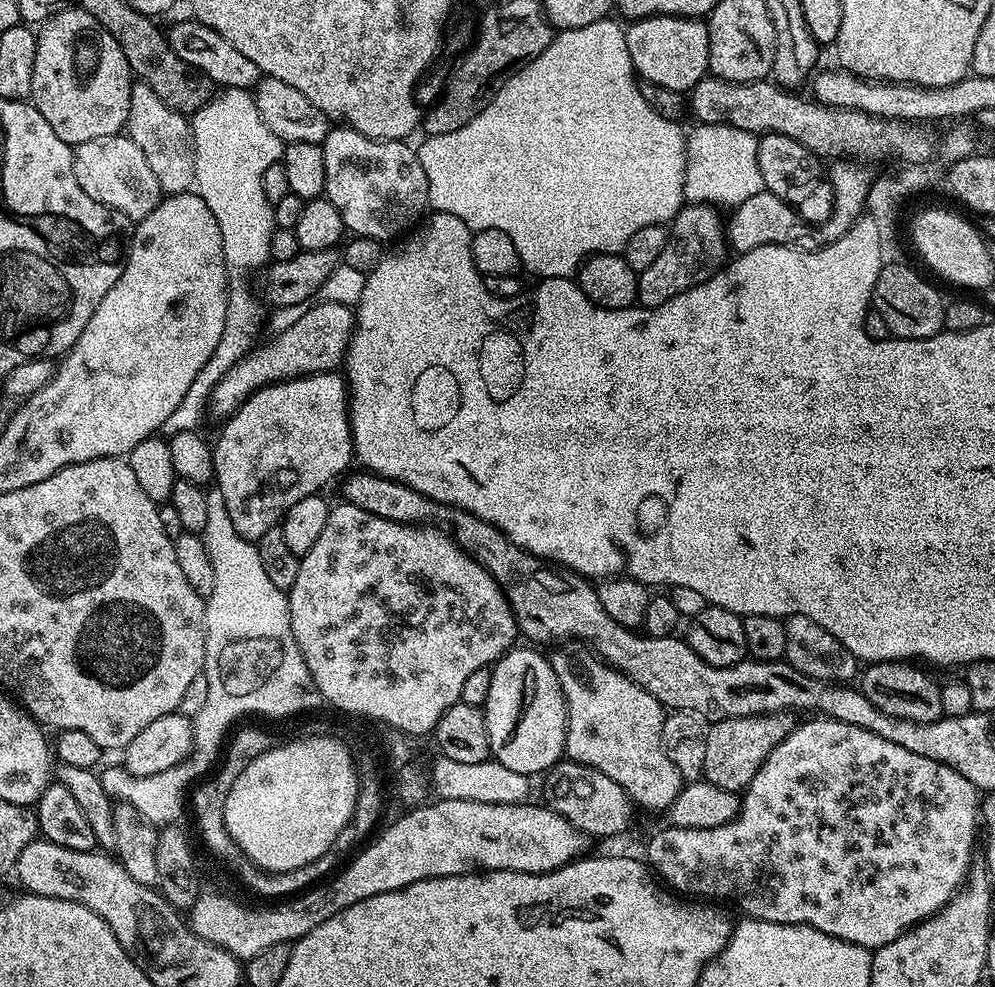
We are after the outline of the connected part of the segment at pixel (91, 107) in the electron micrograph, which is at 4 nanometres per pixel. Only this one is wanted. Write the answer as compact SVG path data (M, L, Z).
M73 6L54 14L39 25L36 32L36 49L34 50L34 76L32 78L32 94L30 102L50 122L50 130L62 138L62 142L78 145L90 142L90 138L106 138L115 136L127 125L130 110L130 94L134 77L126 62L126 54L118 42L114 42L114 34L94 18L85 8Z

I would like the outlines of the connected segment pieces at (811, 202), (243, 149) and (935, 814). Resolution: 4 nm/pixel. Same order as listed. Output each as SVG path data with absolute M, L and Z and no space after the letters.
M763 133L757 139L758 170L762 170L765 189L791 204L794 211L809 224L820 224L832 216L832 181L826 175L821 157L815 156L802 142L786 138L786 134Z
M225 88L217 91L212 99L204 104L197 112L191 113L190 123L192 126L192 153L194 154L194 170L196 171L195 191L204 199L206 206L210 206L210 214L214 214L214 218L218 218L218 230L222 230L222 254L224 262L228 265L233 273L236 272L252 272L263 269L270 260L270 238L272 233L276 231L276 219L272 213L272 203L266 198L266 194L262 194L262 174L266 174L266 170L270 166L281 163L284 155L285 141L278 138L278 134L274 134L274 130L270 130L270 126L266 126L266 122L262 122L262 114L258 114L258 106L256 105L255 95L247 88Z
M827 718L805 720L808 720L805 724L797 723L790 735L762 762L761 768L742 792L736 819L710 830L667 826L649 838L647 863L654 869L655 875L677 893L692 898L711 898L716 902L733 900L744 911L743 915L753 920L805 924L822 930L822 934L875 950L894 942L923 920L928 920L938 910L945 908L960 891L974 863L972 847L978 844L978 790L969 780L962 778L958 770L942 762L934 762L934 758L922 758L922 754L913 754L895 742L886 742L886 738L878 738L878 734L870 730Z

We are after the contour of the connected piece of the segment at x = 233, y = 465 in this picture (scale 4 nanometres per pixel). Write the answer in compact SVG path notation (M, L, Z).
M339 371L267 384L248 396L223 424L220 437L212 444L212 475L215 487L219 488L226 502L234 530L246 540L260 540L266 530L283 521L286 510L290 510L294 502L317 495L318 490L324 490L320 488L326 487L335 476L343 477L354 464L352 425L348 422L348 386Z

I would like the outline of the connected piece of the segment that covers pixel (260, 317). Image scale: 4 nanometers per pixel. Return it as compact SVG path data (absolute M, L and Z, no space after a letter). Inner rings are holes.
M233 279L228 290L228 305L226 306L226 326L222 326L222 338L218 338L218 346L214 346L214 354L210 354L210 358L206 362L206 366L202 366L202 370L198 370L198 378L194 378L194 382L190 382L190 390L186 390L186 398L182 398L182 402L178 402L178 410L174 410L174 414L170 414L170 418L166 418L162 432L165 437L171 438L174 434L179 432L194 432L201 426L200 423L204 420L204 412L206 416L206 409L210 404L210 397L214 386L222 378L222 374L226 374L226 370L230 370L230 366L234 366L241 360L242 357L247 356L252 351L256 341L256 335L260 332L260 327L265 327L266 311L265 305L261 303L253 292L243 284L242 281Z

